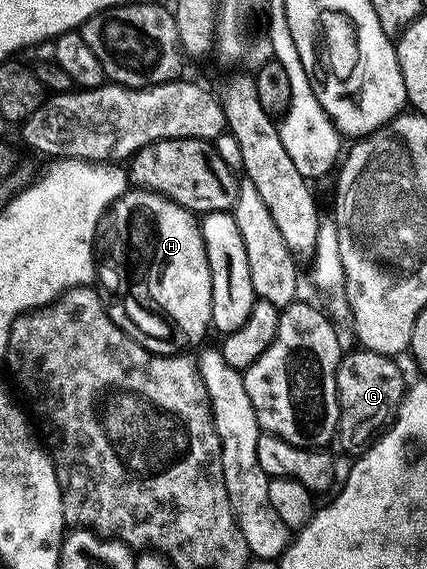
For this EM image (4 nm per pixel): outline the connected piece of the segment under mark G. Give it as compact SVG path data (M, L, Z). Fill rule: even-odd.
M356 347L353 353L345 352L341 356L336 376L340 396L338 445L344 448L341 450L345 454L364 454L396 420L406 392L404 373L396 364L393 358L363 347Z

